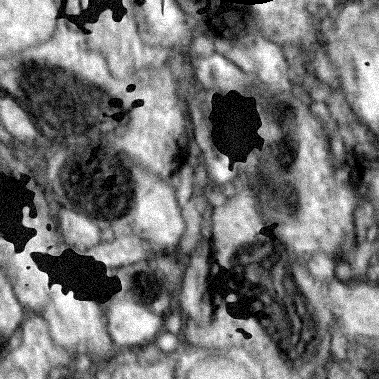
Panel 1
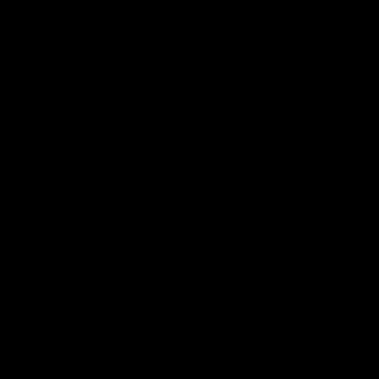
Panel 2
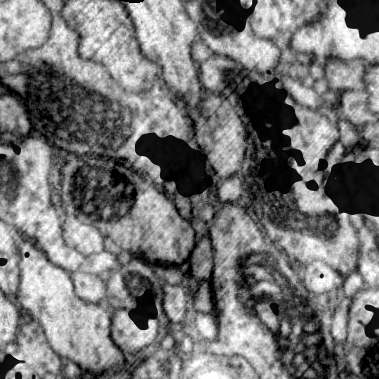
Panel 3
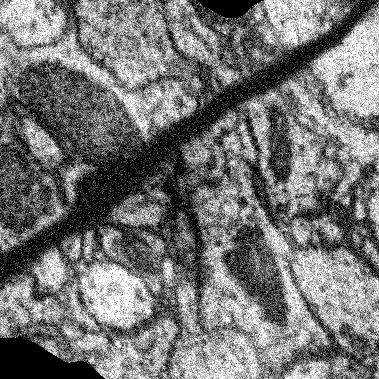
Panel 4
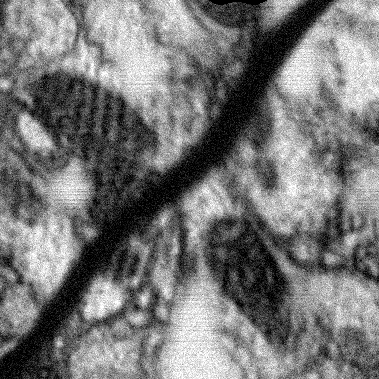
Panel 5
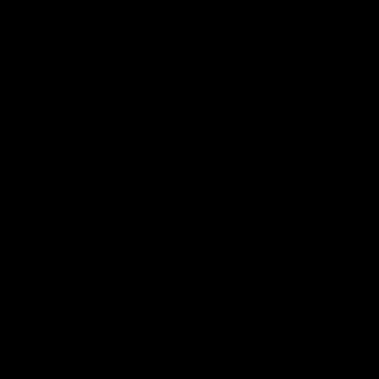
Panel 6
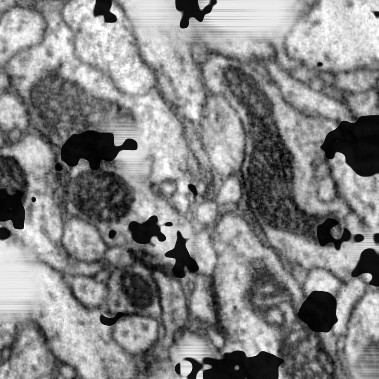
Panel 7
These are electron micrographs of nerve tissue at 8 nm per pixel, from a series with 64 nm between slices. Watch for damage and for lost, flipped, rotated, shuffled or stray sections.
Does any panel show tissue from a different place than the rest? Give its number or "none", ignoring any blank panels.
none

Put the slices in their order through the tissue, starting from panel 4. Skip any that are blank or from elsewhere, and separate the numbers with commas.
4, 5, 1, 3, 7

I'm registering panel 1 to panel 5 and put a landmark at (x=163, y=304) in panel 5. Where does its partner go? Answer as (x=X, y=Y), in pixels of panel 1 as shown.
(x=192, y=326)

